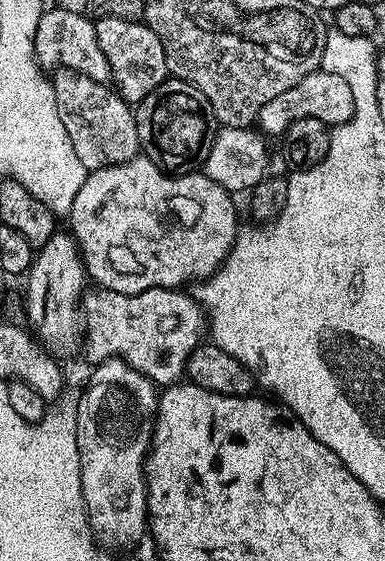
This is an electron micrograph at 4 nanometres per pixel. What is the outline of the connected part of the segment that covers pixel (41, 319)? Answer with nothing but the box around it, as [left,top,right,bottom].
[25,232,88,359]

